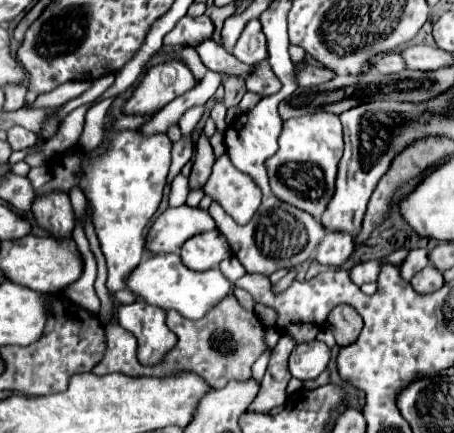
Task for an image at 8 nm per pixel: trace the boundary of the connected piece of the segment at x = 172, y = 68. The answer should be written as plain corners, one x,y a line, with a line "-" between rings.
175,60
153,66
141,78
135,94
125,104
125,114
155,114
163,104
185,94
195,86
191,70

